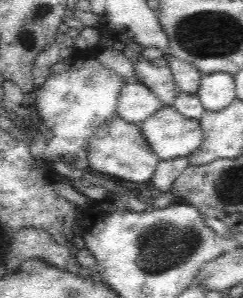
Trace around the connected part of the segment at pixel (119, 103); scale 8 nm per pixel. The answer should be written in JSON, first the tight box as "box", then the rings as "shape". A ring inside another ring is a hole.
{"box":[116,81,162,126],"shape":[[[126,81],[116,99],[116,113],[128,123],[139,126],[162,106],[156,94],[140,81]]]}

